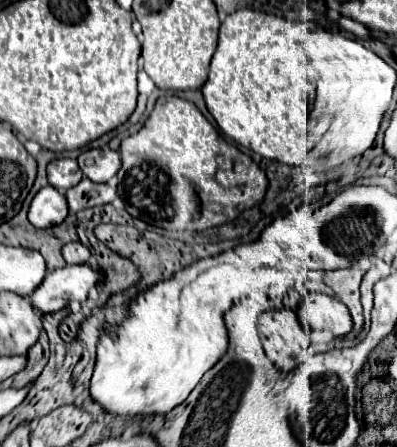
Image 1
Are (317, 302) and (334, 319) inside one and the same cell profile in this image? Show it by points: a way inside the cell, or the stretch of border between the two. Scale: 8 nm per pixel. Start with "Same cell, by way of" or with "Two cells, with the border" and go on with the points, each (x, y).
Same cell, by way of (328, 309)

